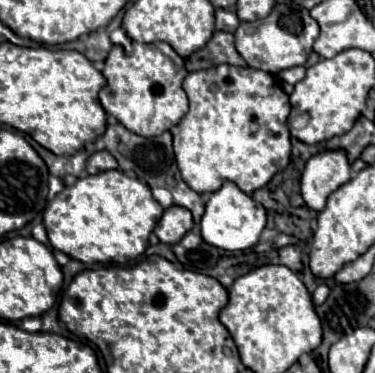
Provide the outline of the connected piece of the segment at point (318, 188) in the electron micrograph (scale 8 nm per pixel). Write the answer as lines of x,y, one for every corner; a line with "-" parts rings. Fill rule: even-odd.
324,150
312,156
302,172
302,198
320,212
326,206
326,198
350,180
350,164
344,150

